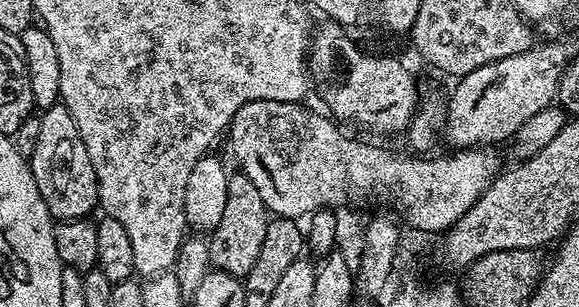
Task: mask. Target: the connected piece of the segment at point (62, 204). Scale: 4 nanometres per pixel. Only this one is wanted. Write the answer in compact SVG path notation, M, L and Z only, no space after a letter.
M60 102L44 109L40 115L37 120L35 154L28 157L28 162L35 186L39 186L43 202L47 202L47 210L57 222L92 217L93 208L95 212L99 204L97 179L91 158L87 158L87 146L83 146L83 138L79 138L79 126L75 126L75 118L71 118L65 105Z

